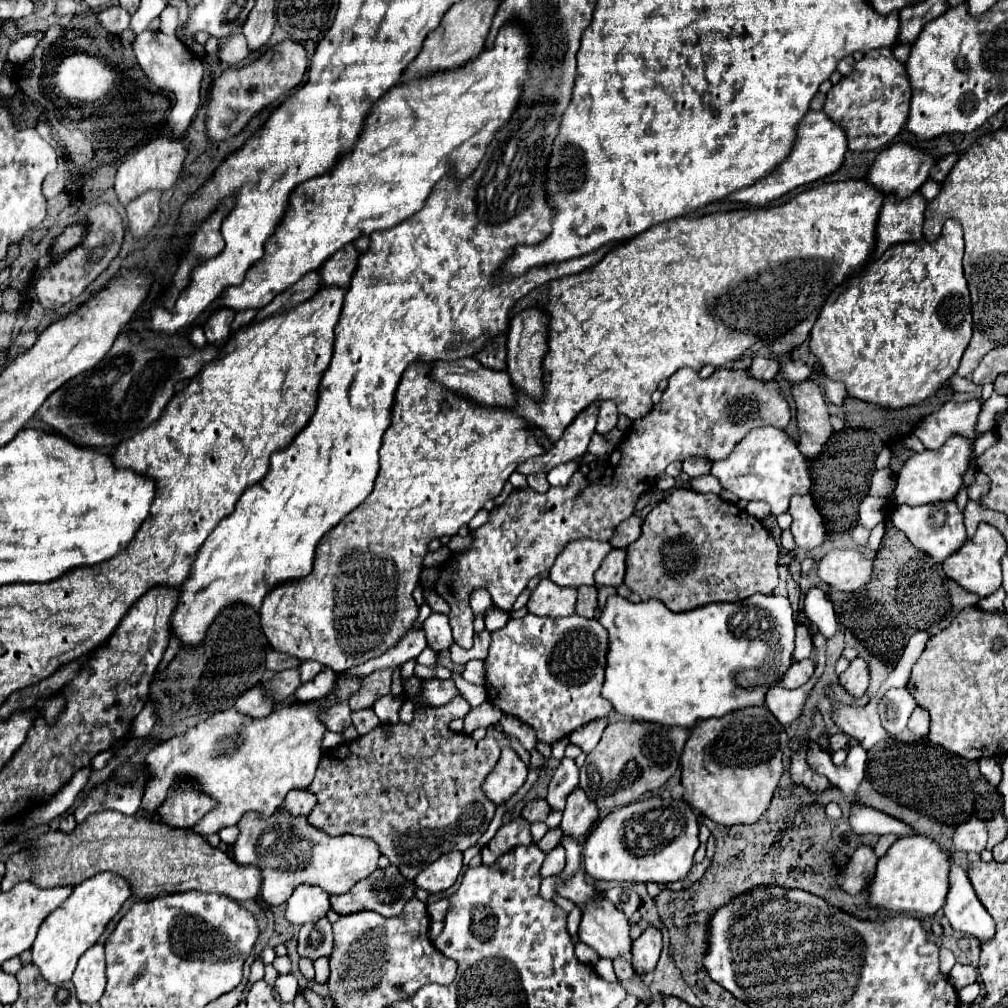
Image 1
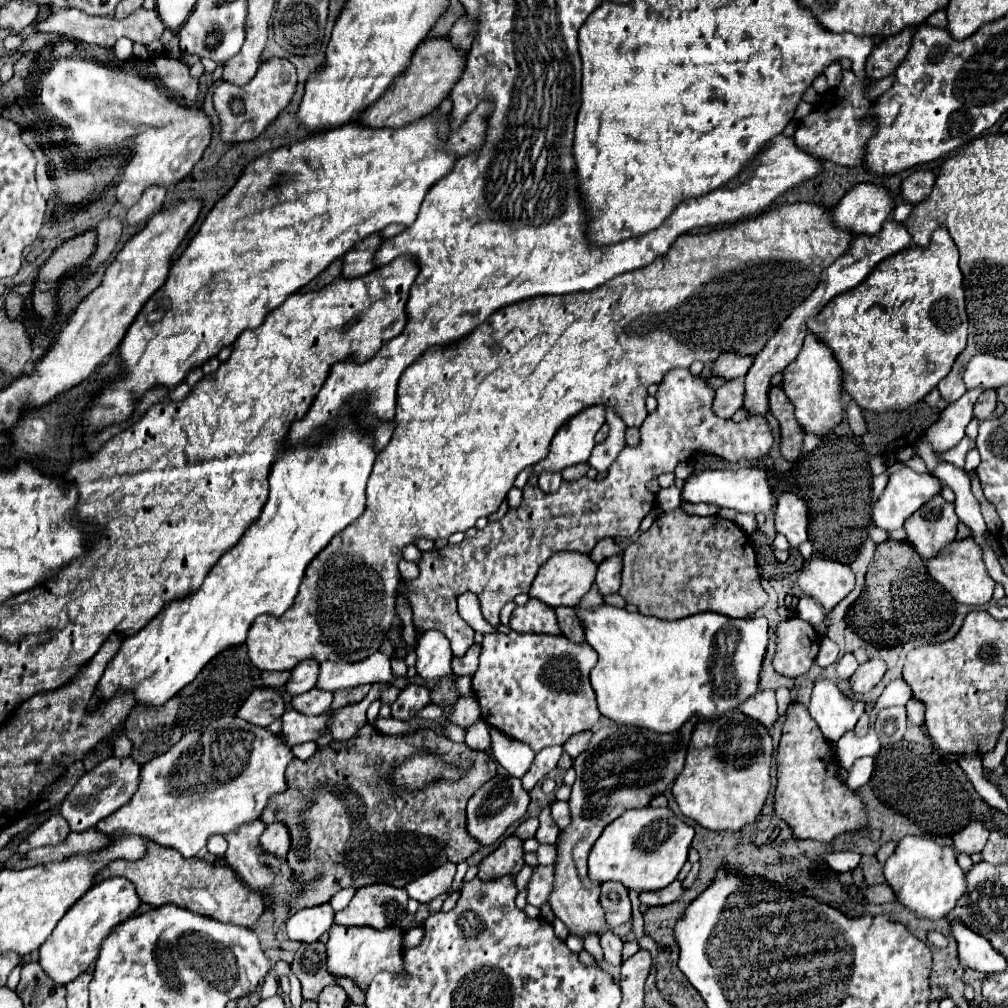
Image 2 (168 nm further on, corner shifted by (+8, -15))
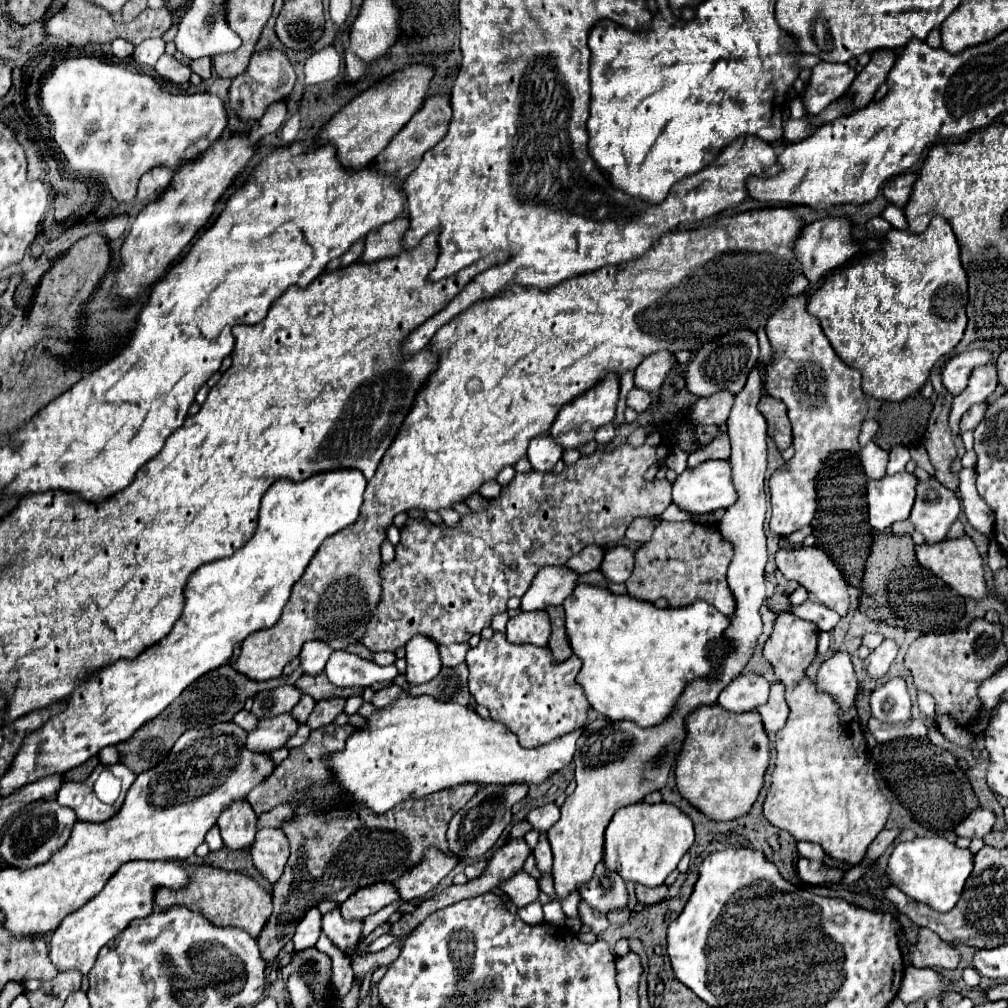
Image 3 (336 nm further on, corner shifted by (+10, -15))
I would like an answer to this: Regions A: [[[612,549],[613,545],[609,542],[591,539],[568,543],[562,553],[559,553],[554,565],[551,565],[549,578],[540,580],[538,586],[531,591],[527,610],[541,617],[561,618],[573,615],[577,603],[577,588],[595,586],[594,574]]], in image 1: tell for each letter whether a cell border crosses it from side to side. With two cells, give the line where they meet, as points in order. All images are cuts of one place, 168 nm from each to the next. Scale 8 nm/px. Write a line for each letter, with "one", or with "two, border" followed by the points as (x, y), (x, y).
A: two, border (549, 577), (554, 583), (562, 587), (576, 588)

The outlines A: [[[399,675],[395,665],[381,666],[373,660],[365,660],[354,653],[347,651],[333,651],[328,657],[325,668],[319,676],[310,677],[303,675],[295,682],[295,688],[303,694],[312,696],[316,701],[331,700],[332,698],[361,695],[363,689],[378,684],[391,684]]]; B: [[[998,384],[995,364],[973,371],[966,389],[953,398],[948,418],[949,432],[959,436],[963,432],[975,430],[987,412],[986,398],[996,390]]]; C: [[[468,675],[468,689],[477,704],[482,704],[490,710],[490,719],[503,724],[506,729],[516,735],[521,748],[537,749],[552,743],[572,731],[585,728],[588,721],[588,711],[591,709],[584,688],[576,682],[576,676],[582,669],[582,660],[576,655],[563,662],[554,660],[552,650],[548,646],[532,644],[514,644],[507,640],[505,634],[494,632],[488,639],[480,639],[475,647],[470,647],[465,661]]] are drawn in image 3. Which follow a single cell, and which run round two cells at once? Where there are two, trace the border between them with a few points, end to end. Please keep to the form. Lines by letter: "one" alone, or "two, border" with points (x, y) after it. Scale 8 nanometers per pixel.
A: two, border (323, 671), (327, 679), (336, 686), (361, 686), (363, 688)
B: two, border (985, 401), (973, 404), (961, 416), (959, 421), (960, 433)
C: one

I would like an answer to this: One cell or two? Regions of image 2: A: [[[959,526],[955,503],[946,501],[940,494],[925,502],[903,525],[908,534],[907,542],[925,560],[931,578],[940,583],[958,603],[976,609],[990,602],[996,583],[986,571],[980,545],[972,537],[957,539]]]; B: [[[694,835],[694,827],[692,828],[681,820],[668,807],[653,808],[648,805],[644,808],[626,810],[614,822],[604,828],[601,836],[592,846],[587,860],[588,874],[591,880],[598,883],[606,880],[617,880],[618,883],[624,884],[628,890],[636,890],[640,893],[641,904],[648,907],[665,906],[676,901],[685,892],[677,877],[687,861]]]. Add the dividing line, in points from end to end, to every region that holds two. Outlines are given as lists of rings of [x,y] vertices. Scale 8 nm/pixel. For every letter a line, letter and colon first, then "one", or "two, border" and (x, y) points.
A: two, border (956, 539), (954, 538), (944, 545), (925, 561)
B: two, border (676, 880), (659, 890), (645, 890), (640, 893)

